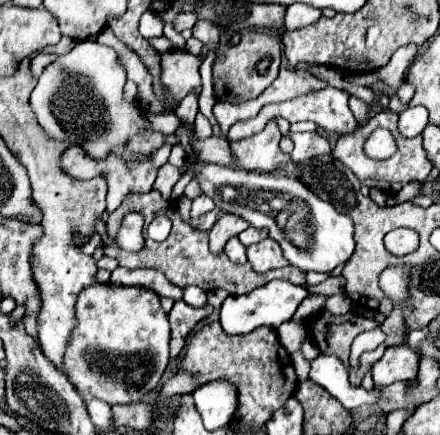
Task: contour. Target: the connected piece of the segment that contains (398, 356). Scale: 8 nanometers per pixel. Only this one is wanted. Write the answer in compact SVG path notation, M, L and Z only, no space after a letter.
M393 345L385 349L383 357L373 363L371 373L375 385L391 385L395 381L407 381L417 377L419 357L407 345Z

